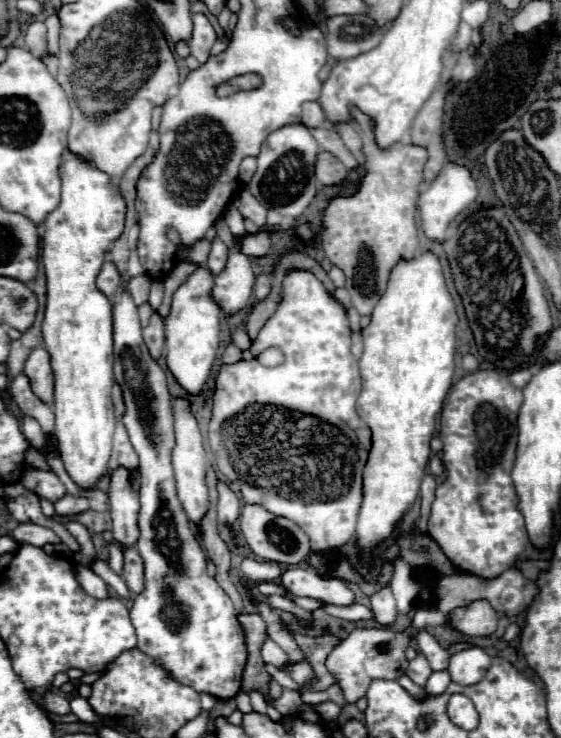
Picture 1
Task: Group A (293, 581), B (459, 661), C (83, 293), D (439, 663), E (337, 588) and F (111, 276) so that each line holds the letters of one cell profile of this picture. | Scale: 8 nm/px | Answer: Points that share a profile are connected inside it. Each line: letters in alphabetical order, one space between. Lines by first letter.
A E
B
C
D
F

